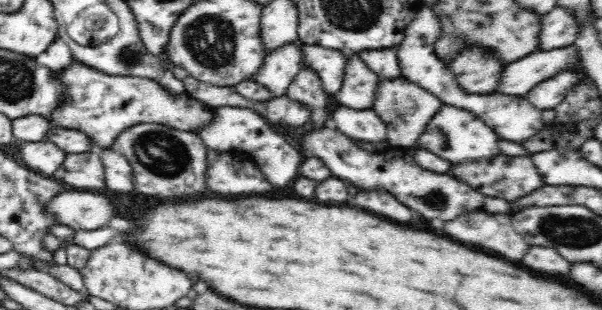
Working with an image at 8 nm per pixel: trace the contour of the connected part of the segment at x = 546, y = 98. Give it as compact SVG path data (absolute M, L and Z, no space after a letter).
M564 70L556 75L538 83L534 89L530 89L525 98L538 109L554 109L564 101L564 96L572 90L582 79L582 74L576 74L572 70Z

